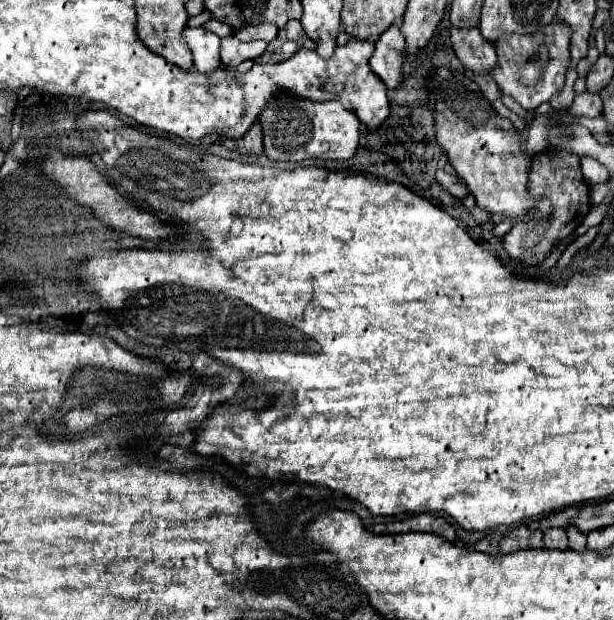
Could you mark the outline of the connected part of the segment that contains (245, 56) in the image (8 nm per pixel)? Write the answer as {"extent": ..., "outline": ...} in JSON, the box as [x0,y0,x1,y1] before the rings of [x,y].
{"extent":[220,36,268,68],"outline":[[[230,36],[230,38],[222,40],[220,56],[222,56],[224,64],[228,64],[230,68],[234,68],[234,66],[238,66],[244,60],[254,60],[260,54],[264,54],[266,46],[268,44],[260,42],[260,40],[256,40],[256,42],[240,42],[238,38]]]}

